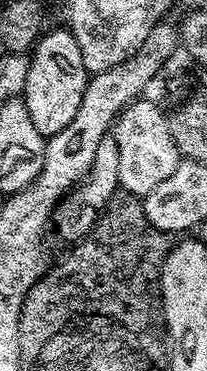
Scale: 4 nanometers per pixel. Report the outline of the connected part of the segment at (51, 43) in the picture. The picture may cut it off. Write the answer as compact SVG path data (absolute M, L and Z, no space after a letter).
M49 28L31 50L22 94L34 127L38 127L45 139L58 135L58 131L62 131L62 127L66 127L66 123L74 119L78 106L82 104L82 91L86 91L90 76L86 63L82 63L78 39L74 39L71 28L63 28Z

